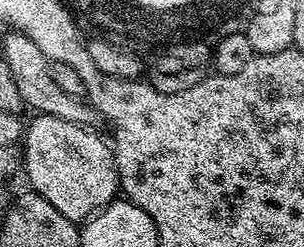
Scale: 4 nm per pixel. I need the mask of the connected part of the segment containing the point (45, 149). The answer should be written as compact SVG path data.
M40 114L33 118L24 127L24 171L26 167L29 186L73 221L85 221L115 202L120 188L111 144L81 123Z

